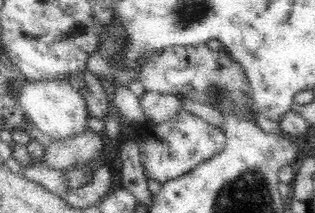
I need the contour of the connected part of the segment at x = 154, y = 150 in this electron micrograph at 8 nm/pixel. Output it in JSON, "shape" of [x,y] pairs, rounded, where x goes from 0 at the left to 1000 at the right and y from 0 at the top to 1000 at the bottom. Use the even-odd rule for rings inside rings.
{"shape":[[[584,512],[552,526],[552,545],[540,545],[533,563],[514,563],[511,577],[435,577],[425,596],[406,587],[403,606],[384,620],[387,667],[429,657],[441,718],[457,723],[467,836],[502,850],[508,869],[565,840],[610,803],[629,770],[673,746],[705,714],[721,662],[702,601]]]}

